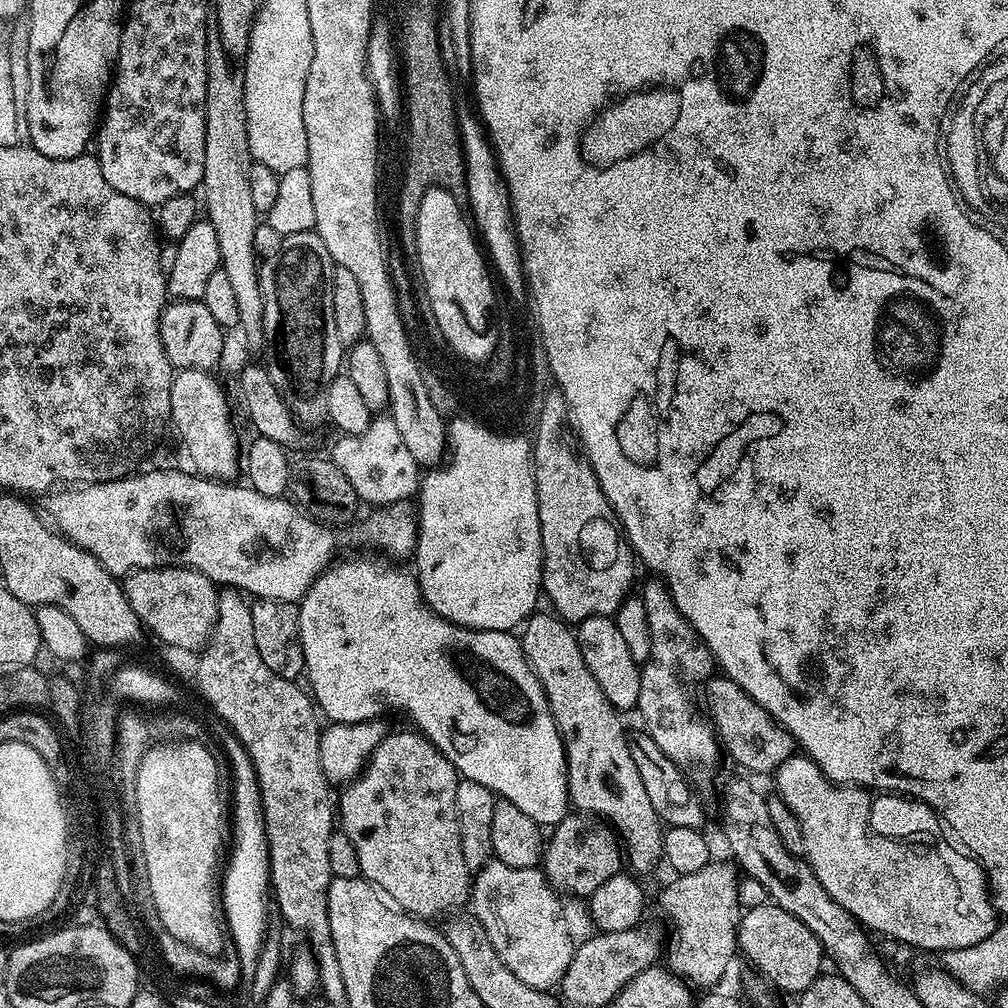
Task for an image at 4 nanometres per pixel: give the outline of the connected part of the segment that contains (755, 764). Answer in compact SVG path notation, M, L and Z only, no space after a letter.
M713 674L708 677L703 688L702 700L703 703L704 700L708 703L706 712L710 717L710 723L723 751L725 748L732 755L734 763L741 764L748 772L772 774L782 762L786 762L786 758L790 758L797 751L798 745L792 739L792 735L727 676Z

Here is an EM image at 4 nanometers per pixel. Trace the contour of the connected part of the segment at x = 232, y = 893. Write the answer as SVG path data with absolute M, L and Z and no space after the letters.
M228 730L225 731L224 740L222 740L222 747L224 754L228 759L230 765L230 776L231 776L231 801L230 801L230 824L234 829L234 840L236 836L236 849L231 849L230 859L227 861L226 869L228 873L223 873L222 876L222 903L224 905L224 914L226 917L226 928L230 933L230 944L231 947L235 948L236 952L260 952L266 946L266 940L264 940L264 895L267 897L270 892L270 873L268 871L268 835L264 829L264 807L262 806L262 798L260 797L260 787L258 786L258 778L256 777L256 771L252 765L252 759L250 754L246 750L246 746L242 746L242 742L236 737L235 732Z

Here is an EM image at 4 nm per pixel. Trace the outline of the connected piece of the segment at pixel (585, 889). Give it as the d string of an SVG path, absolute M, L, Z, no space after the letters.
M569 814L551 832L544 846L542 871L552 887L565 897L590 897L606 878L614 878L621 871L622 848L611 827L584 814Z

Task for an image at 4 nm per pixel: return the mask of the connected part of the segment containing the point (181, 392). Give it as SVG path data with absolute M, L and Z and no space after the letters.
M182 368L172 377L170 386L171 423L192 459L191 467L201 477L221 482L237 479L236 471L242 468L242 444L236 441L236 428L228 413L228 400L211 371L202 368Z

